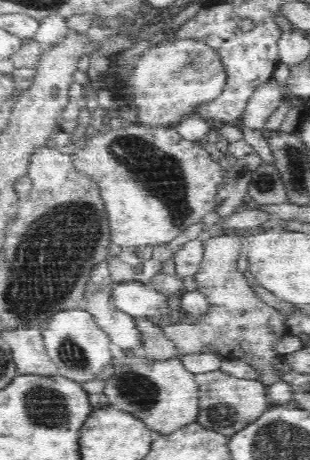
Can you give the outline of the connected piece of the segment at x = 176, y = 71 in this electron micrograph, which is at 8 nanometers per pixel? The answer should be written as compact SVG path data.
M182 38L172 45L152 47L138 59L132 71L130 85L122 89L128 101L138 103L138 117L145 127L166 128L204 104L210 104L223 92L227 84L227 70L219 52L199 38Z

